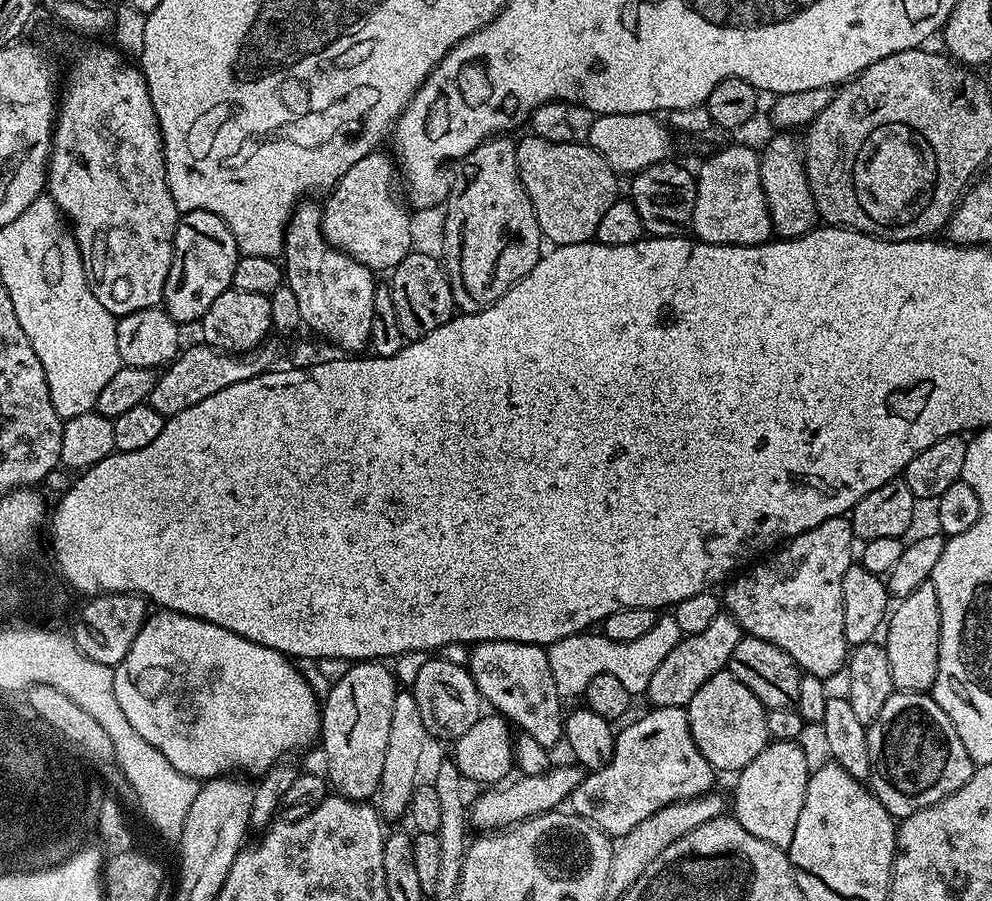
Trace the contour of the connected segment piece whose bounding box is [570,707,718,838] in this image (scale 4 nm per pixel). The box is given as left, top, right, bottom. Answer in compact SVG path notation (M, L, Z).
M657 708L616 732L616 753L604 768L588 772L570 797L575 815L590 821L609 837L634 830L655 812L711 793L717 773L696 748L684 708Z

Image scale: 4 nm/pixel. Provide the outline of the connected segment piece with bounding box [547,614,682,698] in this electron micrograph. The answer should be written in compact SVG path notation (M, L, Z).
M672 614L661 615L650 634L642 634L642 638L634 638L634 642L618 642L611 640L609 636L595 636L594 633L592 630L577 632L575 636L562 638L547 649L550 674L554 674L554 686L558 686L561 698L583 697L594 674L614 674L614 678L618 678L618 682L622 682L626 690L633 694L647 693L650 678L654 678L654 670L662 666L666 654L670 654L670 650L674 650L674 646L678 646L682 639L678 622Z

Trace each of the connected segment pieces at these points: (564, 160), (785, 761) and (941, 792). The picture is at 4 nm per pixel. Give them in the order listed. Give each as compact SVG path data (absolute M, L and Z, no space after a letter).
M528 134L517 143L516 161L541 233L564 236L560 238L566 238L569 244L589 243L599 233L602 218L617 200L618 192L613 169L595 148L584 142L546 142Z
M796 740L769 742L753 761L738 772L736 780L736 821L754 838L770 842L787 850L794 838L794 826L798 826L798 814L802 814L802 802L806 798L806 786L810 775L808 756L799 748Z
M893 690L890 698L886 698L886 706L882 706L880 719L867 725L866 731L872 780L870 790L894 818L909 816L954 794L954 790L958 790L972 777L974 765L966 754L966 746L962 746L962 738L958 738L950 718L946 718L946 710L942 710L942 706L938 706L936 699L927 691Z

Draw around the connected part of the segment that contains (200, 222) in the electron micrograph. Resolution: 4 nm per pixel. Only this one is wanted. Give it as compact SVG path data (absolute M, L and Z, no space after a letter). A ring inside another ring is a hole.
M206 210L183 213L177 219L172 239L172 265L164 283L162 307L171 320L181 326L203 321L214 298L233 287L236 261L242 253L236 246L236 235L218 218Z

